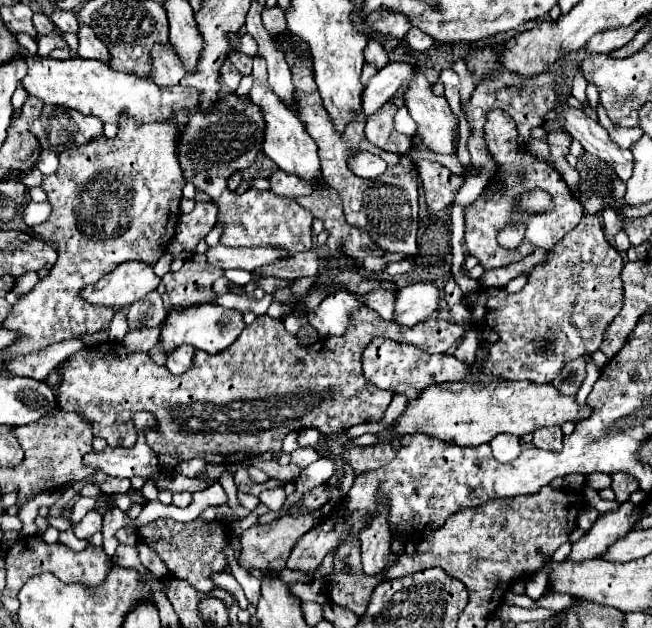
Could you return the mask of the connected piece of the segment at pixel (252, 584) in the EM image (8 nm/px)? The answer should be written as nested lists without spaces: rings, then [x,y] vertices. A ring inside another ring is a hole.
[[[228,545],[224,548],[224,553],[228,559],[228,566],[232,571],[232,575],[242,585],[242,589],[244,589],[244,593],[246,593],[246,597],[248,597],[248,601],[252,603],[252,605],[256,605],[258,601],[260,601],[260,579],[256,579],[256,577],[252,577],[250,573],[246,573],[246,571],[242,571],[242,567],[238,567],[237,561],[234,557],[234,550],[231,545]]]

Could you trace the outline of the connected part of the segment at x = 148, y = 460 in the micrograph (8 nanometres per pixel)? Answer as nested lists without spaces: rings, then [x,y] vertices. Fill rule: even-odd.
[[[138,439],[132,447],[106,447],[102,453],[96,453],[96,451],[90,451],[84,455],[84,461],[86,465],[96,465],[100,471],[108,473],[110,477],[134,477],[134,475],[140,475],[144,479],[152,477],[158,473],[158,455],[148,447],[148,443],[144,439]]]

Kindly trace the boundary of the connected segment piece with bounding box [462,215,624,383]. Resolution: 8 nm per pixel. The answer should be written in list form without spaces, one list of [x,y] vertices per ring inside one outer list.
[[[584,215],[584,221],[580,221],[572,233],[566,233],[564,239],[552,247],[548,261],[532,271],[526,287],[520,293],[506,293],[504,289],[480,289],[478,293],[464,297],[462,301],[472,309],[472,317],[476,319],[480,313],[482,323],[494,329],[500,337],[494,345],[490,345],[488,359],[482,363],[484,371],[512,381],[528,379],[534,383],[550,383],[560,375],[560,369],[566,363],[578,359],[584,353],[598,351],[606,327],[622,309],[622,265],[620,253],[604,237],[600,217]]]

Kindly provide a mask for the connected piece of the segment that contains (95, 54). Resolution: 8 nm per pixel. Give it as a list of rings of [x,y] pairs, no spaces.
[[[82,25],[78,31],[78,57],[82,59],[98,59],[104,63],[110,63],[110,53],[106,49],[106,45],[92,33],[92,29],[88,29],[88,25]]]

